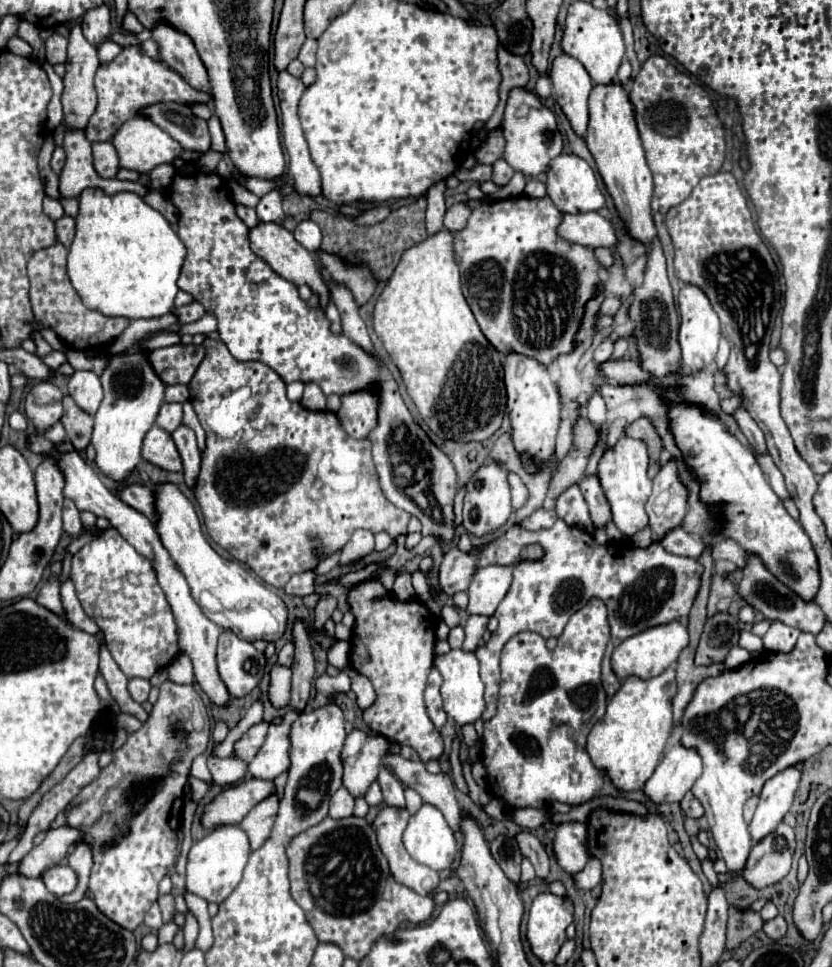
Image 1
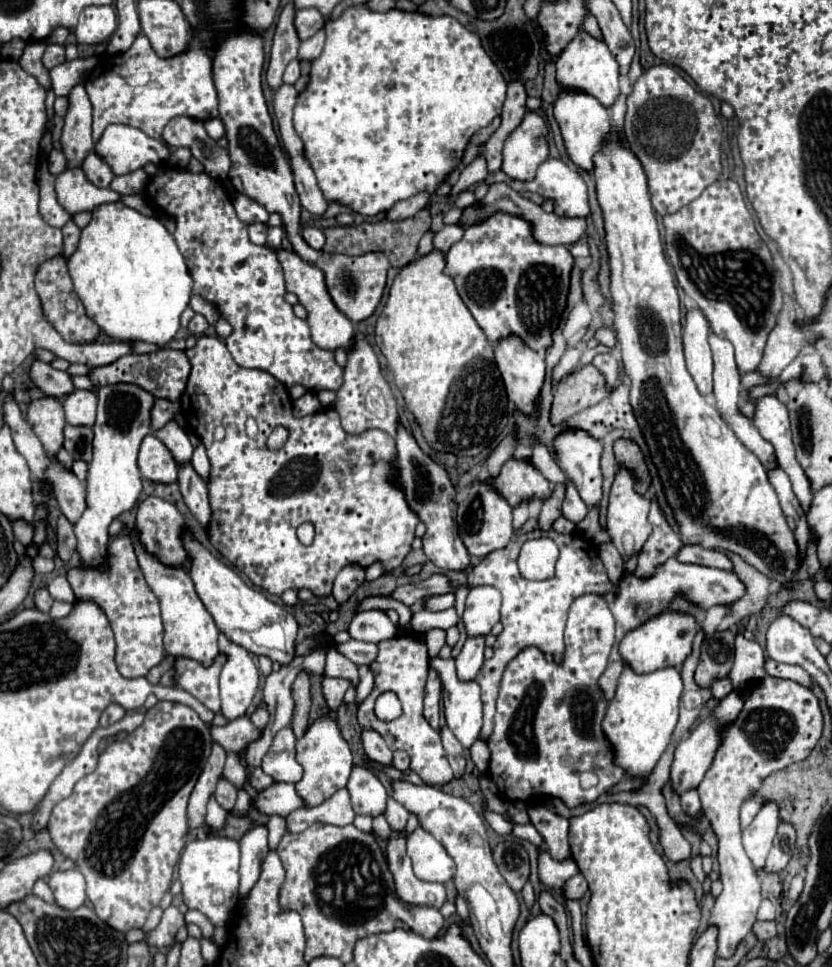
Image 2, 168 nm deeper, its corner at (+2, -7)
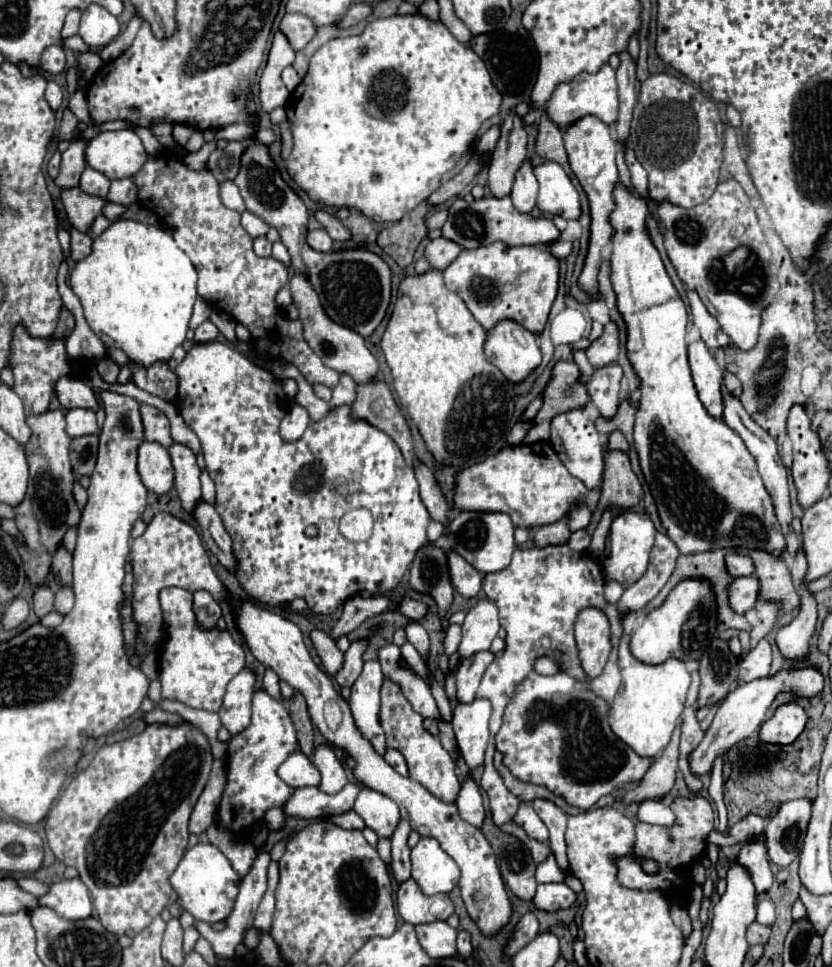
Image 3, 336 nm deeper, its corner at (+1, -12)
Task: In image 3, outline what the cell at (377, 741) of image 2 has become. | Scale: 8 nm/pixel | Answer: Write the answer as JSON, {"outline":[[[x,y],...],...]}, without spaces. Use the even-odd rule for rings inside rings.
{"outline":[[[376,661],[376,675],[360,675],[350,689],[350,699],[348,699],[358,729],[362,731],[362,735],[366,735],[366,739],[370,739],[370,743],[378,753],[386,751],[386,739],[378,719],[382,683],[384,683],[384,673],[380,669],[380,663]]]}

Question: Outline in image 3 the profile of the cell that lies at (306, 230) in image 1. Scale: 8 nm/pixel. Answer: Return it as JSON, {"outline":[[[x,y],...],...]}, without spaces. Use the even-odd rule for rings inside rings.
{"outline":[[[316,229],[308,233],[308,245],[316,251],[332,251],[332,239],[324,229]]]}

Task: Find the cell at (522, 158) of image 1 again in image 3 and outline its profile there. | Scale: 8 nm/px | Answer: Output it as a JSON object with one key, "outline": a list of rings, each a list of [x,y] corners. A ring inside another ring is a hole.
{"outline":[[[526,161],[518,175],[516,175],[516,183],[514,183],[514,191],[512,191],[512,203],[516,207],[516,211],[530,215],[532,209],[536,207],[536,195],[538,195],[538,181],[534,179],[532,173],[532,165]]]}

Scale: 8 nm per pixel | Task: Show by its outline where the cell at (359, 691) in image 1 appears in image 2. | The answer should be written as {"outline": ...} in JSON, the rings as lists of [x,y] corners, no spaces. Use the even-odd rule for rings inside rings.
{"outline":[[[329,650],[329,652],[327,652],[325,676],[343,678],[343,680],[351,682],[351,686],[357,686],[357,684],[359,684],[359,672],[357,672],[357,666],[355,666],[353,662],[349,662],[349,658],[345,658],[343,654],[339,654],[337,650]]]}

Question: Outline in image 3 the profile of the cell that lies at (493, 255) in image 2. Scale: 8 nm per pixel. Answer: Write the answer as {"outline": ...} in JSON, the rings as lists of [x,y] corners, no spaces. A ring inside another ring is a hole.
{"outline":[[[492,243],[476,251],[462,251],[454,263],[444,269],[444,283],[458,293],[474,319],[490,329],[500,319],[514,319],[528,331],[540,333],[546,325],[550,307],[558,289],[558,259],[542,247],[510,247]]]}

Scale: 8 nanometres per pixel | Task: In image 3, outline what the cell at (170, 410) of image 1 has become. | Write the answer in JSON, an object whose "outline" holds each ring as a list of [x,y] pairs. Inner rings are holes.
{"outline":[[[174,443],[168,451],[170,451],[170,457],[172,457],[174,471],[176,471],[174,487],[178,491],[180,501],[182,501],[182,509],[188,511],[188,513],[194,513],[196,505],[202,499],[200,469],[196,465],[196,455],[180,443]]]}

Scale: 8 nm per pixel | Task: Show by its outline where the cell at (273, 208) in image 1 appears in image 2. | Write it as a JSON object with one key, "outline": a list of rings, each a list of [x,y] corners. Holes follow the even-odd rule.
{"outline":[[[275,226],[267,230],[267,246],[269,248],[279,248],[281,246],[281,238],[283,238],[283,228],[281,226]]]}

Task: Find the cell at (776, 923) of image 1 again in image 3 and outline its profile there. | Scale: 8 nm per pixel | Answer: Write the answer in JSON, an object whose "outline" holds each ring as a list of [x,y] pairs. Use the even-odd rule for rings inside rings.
{"outline":[[[758,921],[750,923],[748,929],[746,929],[746,939],[750,945],[758,945],[758,943],[766,943],[770,937],[770,927],[766,925],[760,925]]]}

